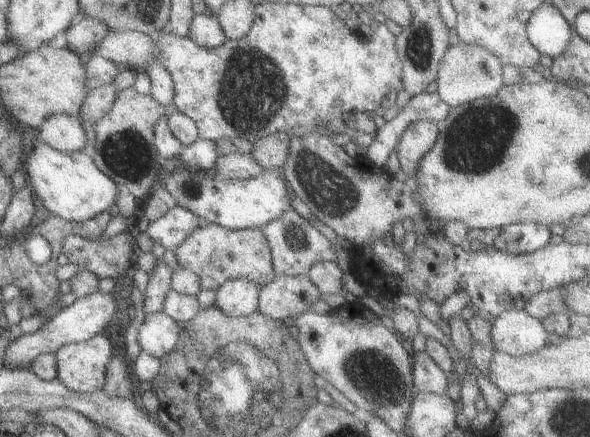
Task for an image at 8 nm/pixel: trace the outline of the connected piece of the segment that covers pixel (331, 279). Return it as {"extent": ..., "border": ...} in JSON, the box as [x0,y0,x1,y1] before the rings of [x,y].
{"extent":[306,261,352,302],"border":[[[319,261],[313,263],[306,272],[306,277],[318,288],[320,293],[339,294],[346,302],[352,301],[352,296],[341,290],[341,277],[344,268],[333,261]]]}

